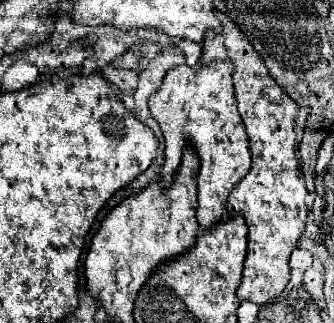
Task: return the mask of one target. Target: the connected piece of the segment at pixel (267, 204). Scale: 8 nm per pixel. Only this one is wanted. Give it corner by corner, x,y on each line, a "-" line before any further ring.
223,18
221,24
221,34
207,32
203,38
201,62
209,64
213,60
231,60
235,66
233,82
237,106
249,136
249,148
253,156
249,174
231,190
227,200
227,210
241,212
249,228
245,270
241,286
237,288
237,296
241,300
251,300
257,306
263,306
285,290
291,274
289,256
295,250
299,236
303,234
305,218
309,214
309,206
305,202
307,190
299,162
299,142
303,138
309,110
295,104
275,84
261,56
253,50
245,34
229,18

